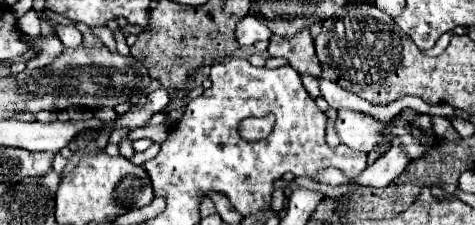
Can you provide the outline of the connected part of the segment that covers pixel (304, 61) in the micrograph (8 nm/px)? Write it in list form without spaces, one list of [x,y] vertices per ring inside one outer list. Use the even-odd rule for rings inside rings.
[[[302,28],[294,36],[272,36],[268,46],[270,56],[284,56],[300,74],[320,76],[320,62],[314,52],[310,28]]]

